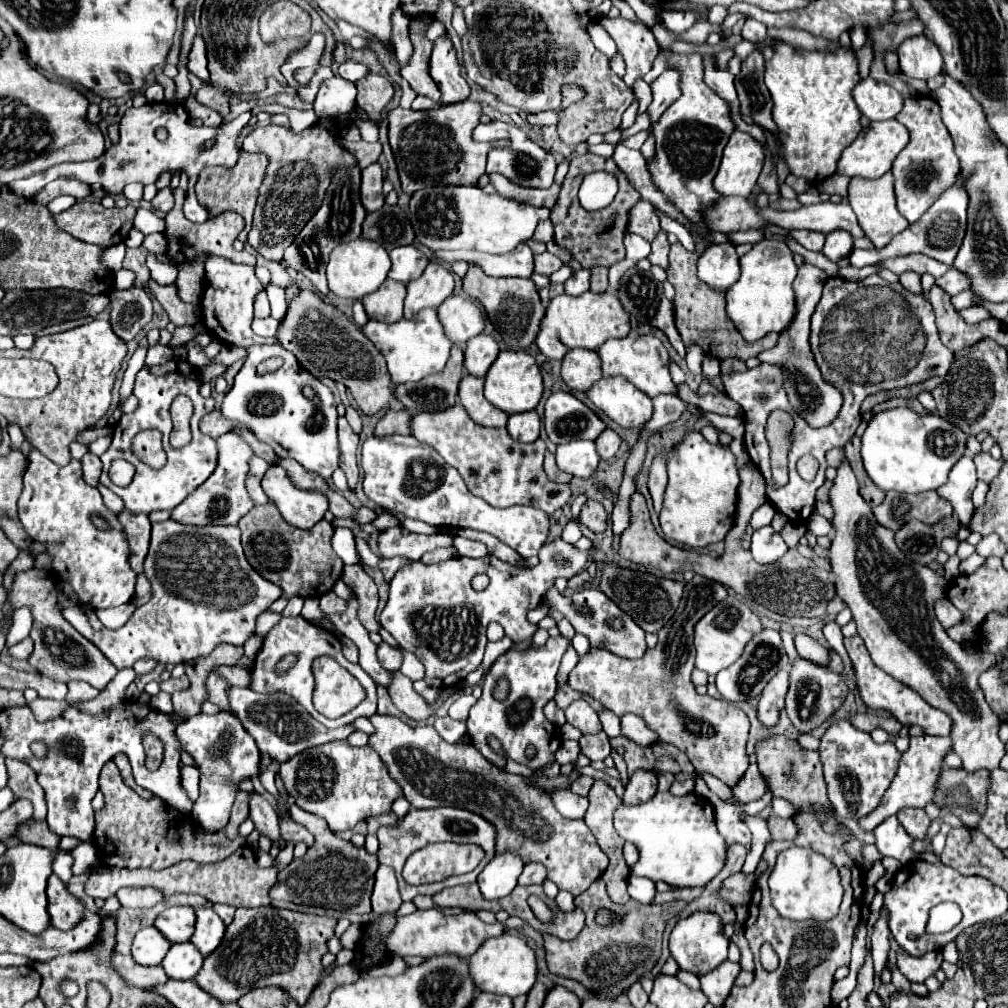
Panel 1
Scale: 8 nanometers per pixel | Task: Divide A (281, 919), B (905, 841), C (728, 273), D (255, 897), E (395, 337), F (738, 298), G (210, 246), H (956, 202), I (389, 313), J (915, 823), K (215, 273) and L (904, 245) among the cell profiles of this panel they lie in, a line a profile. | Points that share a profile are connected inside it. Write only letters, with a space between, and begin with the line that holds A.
A
B
C
D
E
F
G
H L
I
J
K

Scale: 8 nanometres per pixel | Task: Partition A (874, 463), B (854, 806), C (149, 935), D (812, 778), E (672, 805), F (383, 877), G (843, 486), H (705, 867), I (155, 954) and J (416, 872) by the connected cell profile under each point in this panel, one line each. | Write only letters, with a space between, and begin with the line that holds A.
A
B
C I
D
E H
F
G
J

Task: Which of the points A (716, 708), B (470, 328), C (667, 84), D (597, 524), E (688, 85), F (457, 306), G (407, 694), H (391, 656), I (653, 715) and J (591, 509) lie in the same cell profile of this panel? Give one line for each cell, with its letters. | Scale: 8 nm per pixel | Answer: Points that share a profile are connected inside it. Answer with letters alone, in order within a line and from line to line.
A I
B F
C
D J
E
G
H

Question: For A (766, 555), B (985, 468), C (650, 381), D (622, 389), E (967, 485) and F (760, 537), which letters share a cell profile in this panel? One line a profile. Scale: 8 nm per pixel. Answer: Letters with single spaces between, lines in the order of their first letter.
A F
B
C
D
E

